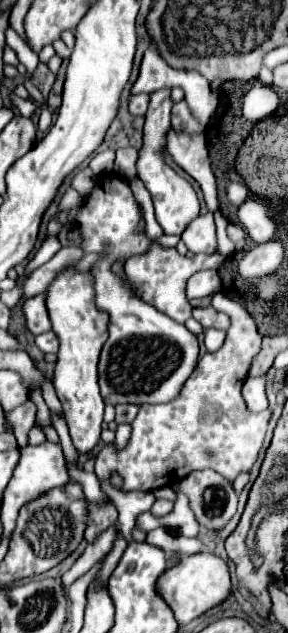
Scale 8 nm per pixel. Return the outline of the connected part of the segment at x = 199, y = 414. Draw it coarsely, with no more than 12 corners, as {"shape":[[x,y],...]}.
{"shape":[[245,306],[174,401],[140,405],[100,483],[128,493],[196,469],[250,473],[272,417],[242,385],[260,351]]}

